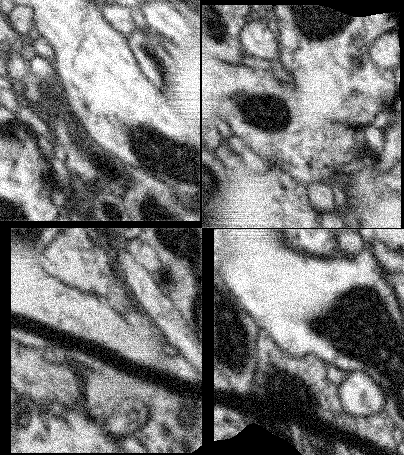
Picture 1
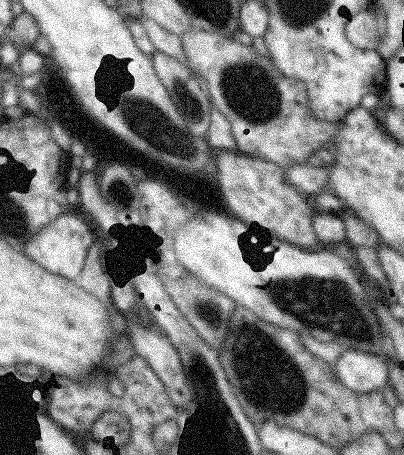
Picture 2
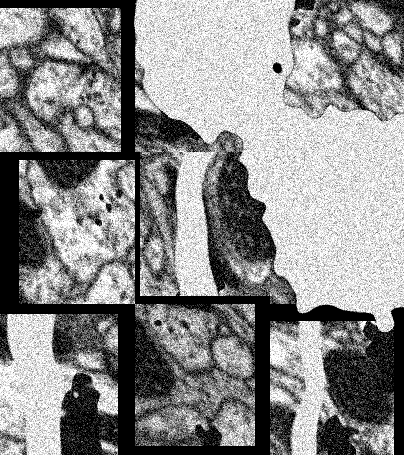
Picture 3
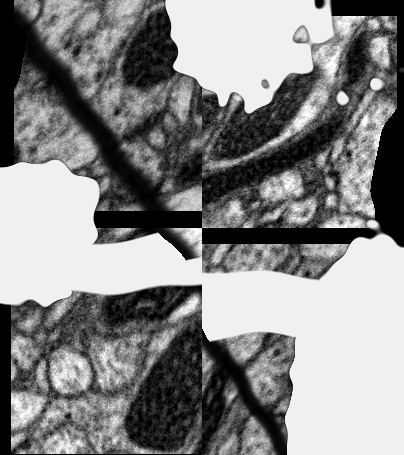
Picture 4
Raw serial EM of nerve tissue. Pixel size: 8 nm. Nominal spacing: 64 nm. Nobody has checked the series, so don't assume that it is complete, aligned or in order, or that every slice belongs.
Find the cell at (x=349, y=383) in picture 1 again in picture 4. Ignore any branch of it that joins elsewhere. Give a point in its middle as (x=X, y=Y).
(x=69, y=370)

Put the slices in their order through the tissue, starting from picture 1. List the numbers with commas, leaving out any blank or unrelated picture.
1, 2, 4, 3

